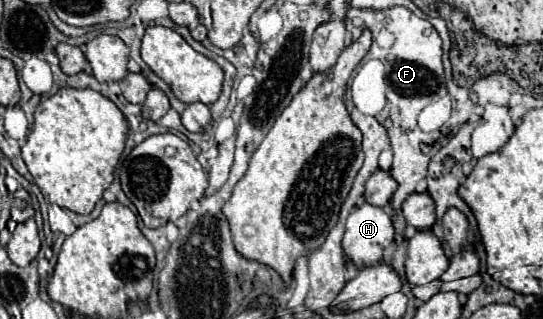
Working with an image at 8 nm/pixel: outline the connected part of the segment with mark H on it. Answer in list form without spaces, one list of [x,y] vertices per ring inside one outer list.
[[[364,203],[346,219],[342,249],[358,269],[364,269],[368,265],[378,265],[383,260],[385,247],[393,240],[392,219],[382,207]]]

